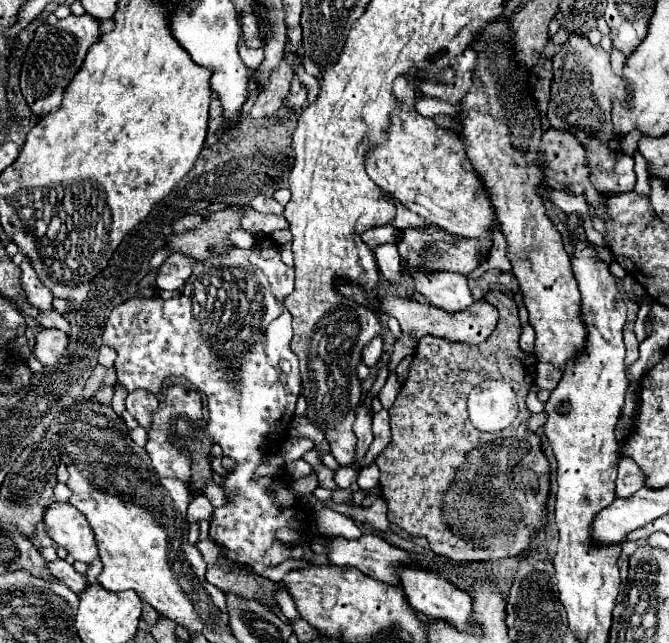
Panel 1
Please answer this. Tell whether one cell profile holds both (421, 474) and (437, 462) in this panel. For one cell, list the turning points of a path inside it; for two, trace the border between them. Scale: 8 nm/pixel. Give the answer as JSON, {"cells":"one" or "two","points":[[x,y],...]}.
{"cells":"one","points":[[427,466]]}

